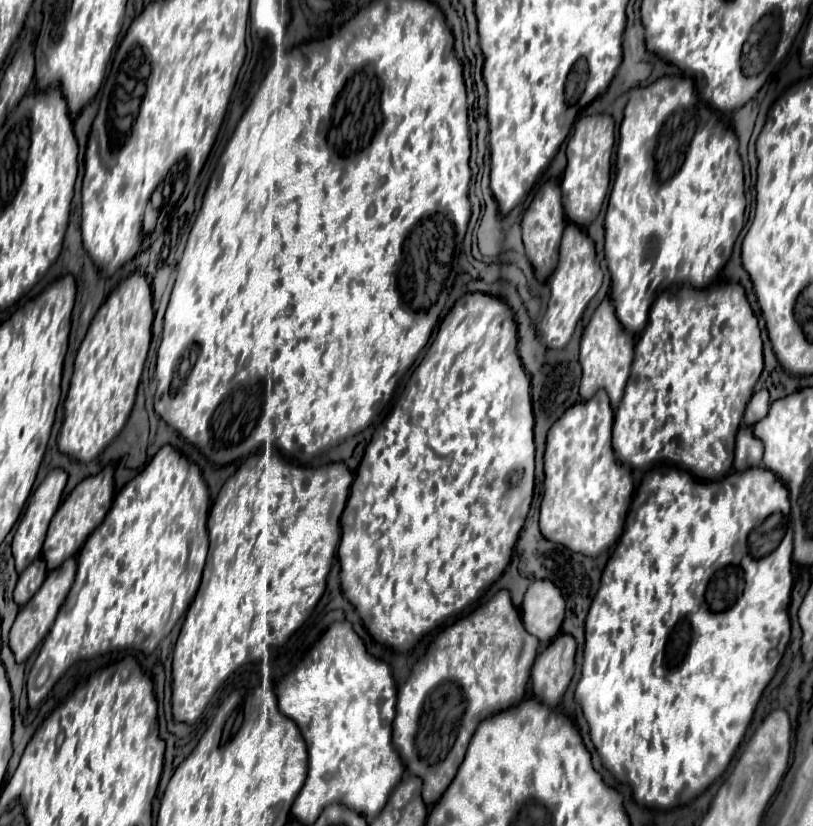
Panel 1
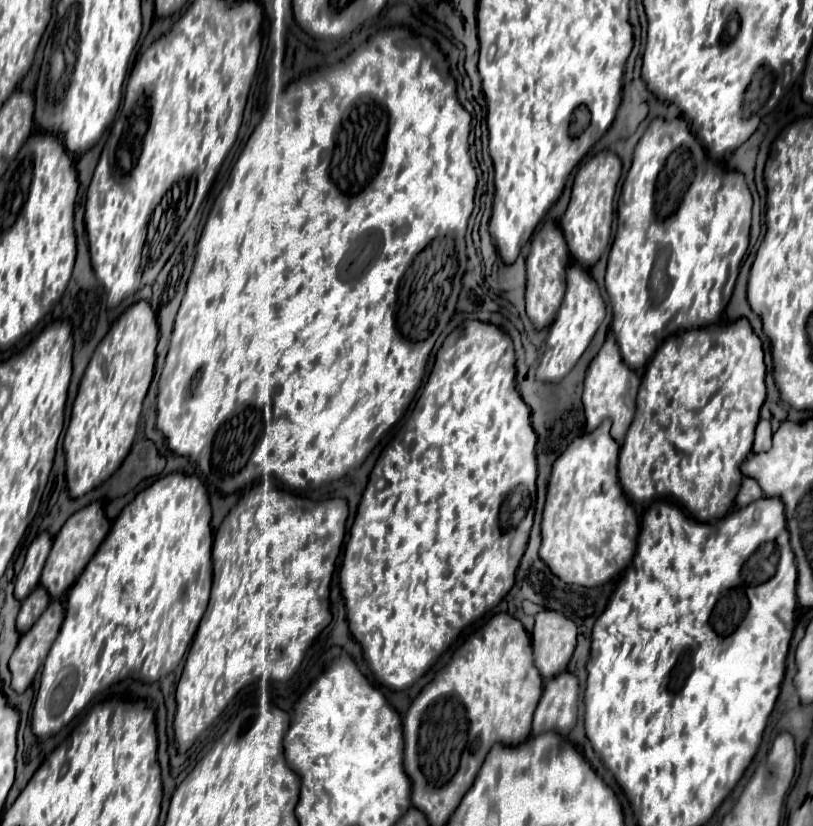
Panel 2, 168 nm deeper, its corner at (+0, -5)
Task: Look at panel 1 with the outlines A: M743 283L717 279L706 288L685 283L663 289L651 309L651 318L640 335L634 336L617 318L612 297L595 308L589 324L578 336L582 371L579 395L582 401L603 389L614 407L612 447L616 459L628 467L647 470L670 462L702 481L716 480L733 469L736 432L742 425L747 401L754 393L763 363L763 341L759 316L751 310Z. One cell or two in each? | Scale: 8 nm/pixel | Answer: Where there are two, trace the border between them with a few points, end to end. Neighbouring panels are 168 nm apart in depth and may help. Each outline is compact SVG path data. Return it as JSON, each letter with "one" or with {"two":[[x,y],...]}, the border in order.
{"A":{"two":[[637,336],[633,347],[628,377],[623,393],[615,408]]}}

